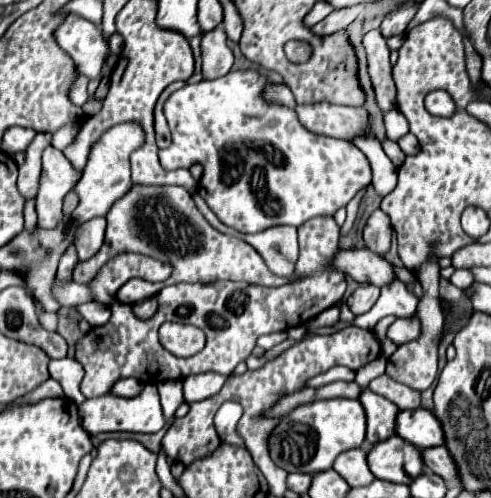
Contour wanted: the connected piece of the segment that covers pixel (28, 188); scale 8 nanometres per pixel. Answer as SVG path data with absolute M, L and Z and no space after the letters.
M39 132L25 150L25 162L18 166L17 188L25 200L35 200L41 174L41 154L51 144L51 134Z

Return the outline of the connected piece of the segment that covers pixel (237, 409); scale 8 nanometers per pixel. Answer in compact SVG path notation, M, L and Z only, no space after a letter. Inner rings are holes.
M223 402L223 406L215 414L215 428L217 428L217 434L221 436L221 440L243 446L243 440L235 432L239 418L241 418L241 406L237 402Z

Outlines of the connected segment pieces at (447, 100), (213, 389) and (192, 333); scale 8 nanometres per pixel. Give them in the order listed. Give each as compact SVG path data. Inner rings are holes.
M435 90L431 92L427 98L425 98L425 106L427 106L427 112L433 114L433 116L451 116L455 114L455 102L453 98L445 92L445 90Z
M205 372L205 374L195 374L183 380L183 392L185 392L185 400L191 402L199 402L199 400L207 400L211 396L215 396L223 384L225 384L227 376L215 374L215 372Z
M165 322L159 328L159 342L165 350L169 350L173 356L193 356L203 350L205 346L205 334L197 326L189 324L177 324L177 322Z

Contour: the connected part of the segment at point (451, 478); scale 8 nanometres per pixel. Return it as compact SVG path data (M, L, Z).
M435 446L423 450L425 466L441 476L445 482L457 482L459 480L459 466L455 466L455 458L451 458L449 450L445 446Z

